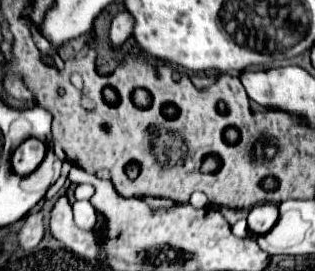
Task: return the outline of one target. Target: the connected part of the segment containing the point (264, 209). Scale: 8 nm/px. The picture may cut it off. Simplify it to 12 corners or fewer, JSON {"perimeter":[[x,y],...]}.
{"perimeter":[[277,204],[253,206],[247,224],[253,234],[269,232],[277,222]]}

